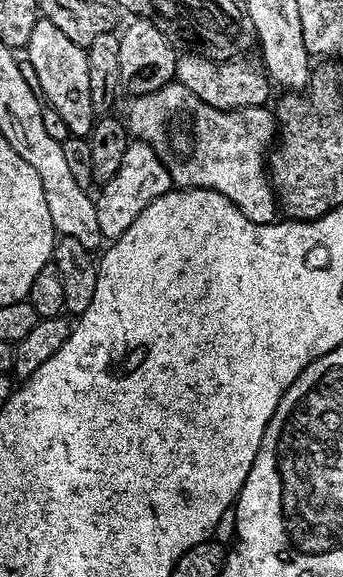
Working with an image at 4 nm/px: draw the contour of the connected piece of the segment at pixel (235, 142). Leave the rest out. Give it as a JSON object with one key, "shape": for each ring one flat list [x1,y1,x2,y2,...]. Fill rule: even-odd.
{"shape":[[178,80,161,87,152,94,140,94,130,99,125,115,128,131,138,141,148,142,165,164,172,183,188,190,215,190,230,200,249,220,257,224,274,222,277,218,277,199,269,181,267,159,277,138,277,119,267,106,254,106,244,110,222,110,205,104,201,96,193,96]]}

